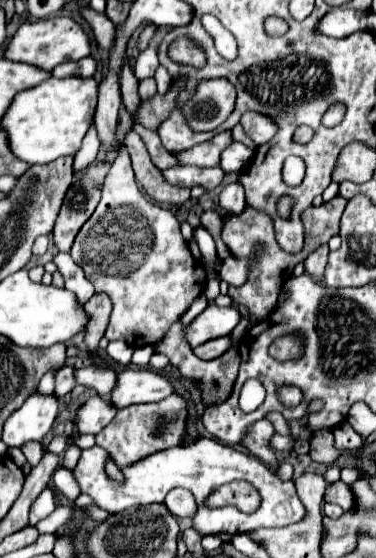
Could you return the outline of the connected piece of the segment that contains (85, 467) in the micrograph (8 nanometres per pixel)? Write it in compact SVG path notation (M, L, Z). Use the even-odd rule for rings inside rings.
M199 438L191 446L185 446L185 444L173 446L169 450L151 454L149 458L143 458L141 462L135 462L133 466L125 466L121 470L123 482L113 480L105 472L105 464L109 462L109 458L111 456L107 454L107 450L103 450L101 446L93 446L89 450L83 450L77 468L73 470L73 476L81 488L81 494L91 496L95 500L95 504L101 506L103 510L107 510L109 514L117 514L131 506L163 502L168 492L174 487L189 488L193 492L197 508L199 508L197 514L193 516L193 528L201 536L219 534L219 532L247 534L257 528L287 526L293 522L301 522L307 514L305 506L301 504L301 500L295 492L295 484L291 480L289 482L277 480L277 476L269 470L269 466L263 464L261 460L257 460L255 456L251 456L249 452L237 450L233 446L225 446L225 444L209 440L209 438ZM231 480L247 480L259 490L261 508L257 512L243 514L237 508L205 508L203 506L207 494L213 488L227 484Z

